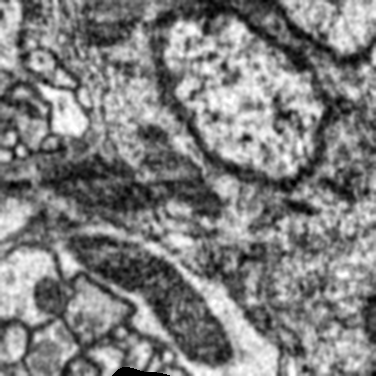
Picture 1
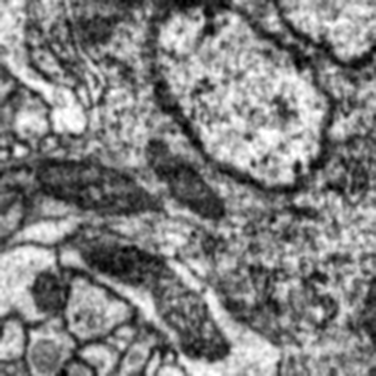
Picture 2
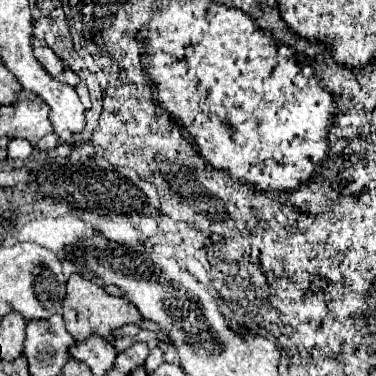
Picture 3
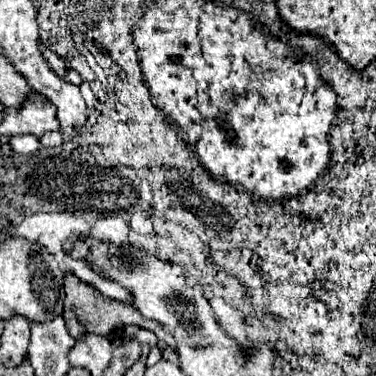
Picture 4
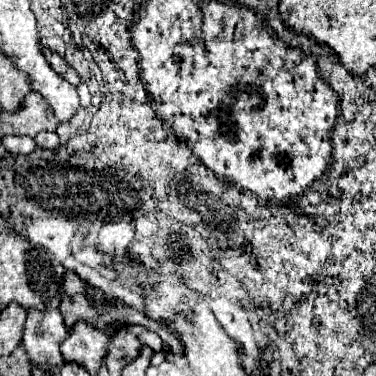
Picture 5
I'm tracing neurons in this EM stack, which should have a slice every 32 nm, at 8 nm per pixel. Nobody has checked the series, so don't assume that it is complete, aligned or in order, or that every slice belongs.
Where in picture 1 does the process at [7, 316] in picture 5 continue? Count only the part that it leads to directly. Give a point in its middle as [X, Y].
[13, 348]

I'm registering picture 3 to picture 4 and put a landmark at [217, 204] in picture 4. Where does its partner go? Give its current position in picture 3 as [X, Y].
[218, 199]

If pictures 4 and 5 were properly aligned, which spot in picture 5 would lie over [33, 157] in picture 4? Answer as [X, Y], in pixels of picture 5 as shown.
[29, 161]

